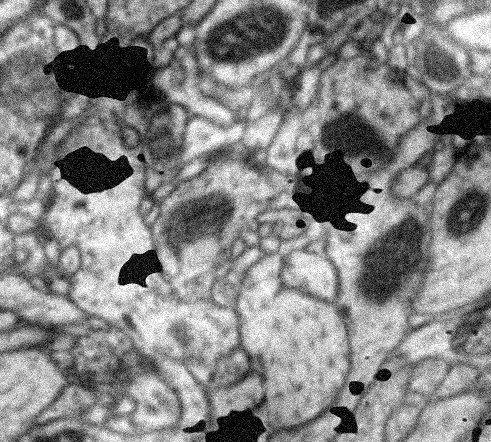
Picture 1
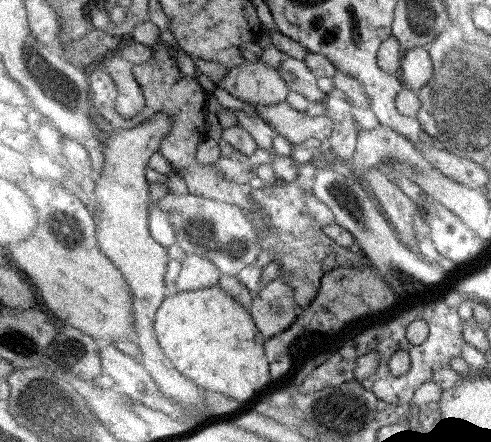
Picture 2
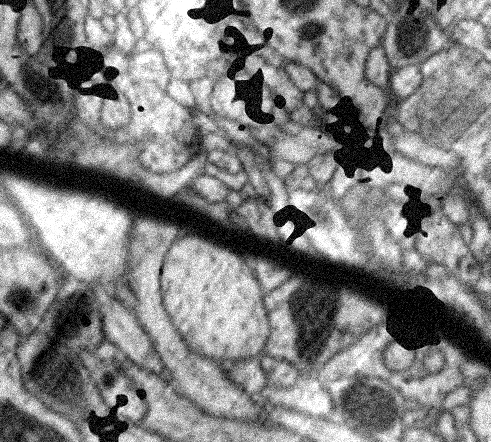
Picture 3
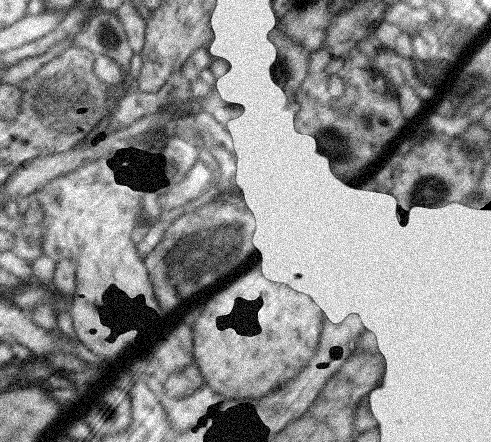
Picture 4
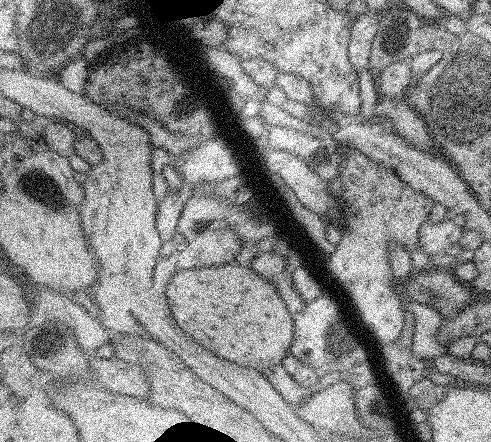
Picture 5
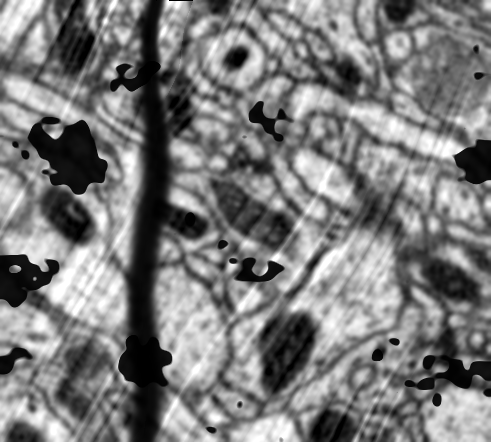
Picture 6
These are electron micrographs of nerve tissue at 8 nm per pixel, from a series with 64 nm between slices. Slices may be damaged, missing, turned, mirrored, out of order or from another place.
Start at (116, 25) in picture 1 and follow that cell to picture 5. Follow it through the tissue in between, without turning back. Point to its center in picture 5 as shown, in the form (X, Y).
(278, 18)

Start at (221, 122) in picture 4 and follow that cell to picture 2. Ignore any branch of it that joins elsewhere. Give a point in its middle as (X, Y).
(254, 83)

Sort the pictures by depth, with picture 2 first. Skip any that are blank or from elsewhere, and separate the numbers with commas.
2, 3, 6, 5, 4, 1

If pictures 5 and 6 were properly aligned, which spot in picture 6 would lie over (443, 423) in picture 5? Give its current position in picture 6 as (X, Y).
(428, 413)

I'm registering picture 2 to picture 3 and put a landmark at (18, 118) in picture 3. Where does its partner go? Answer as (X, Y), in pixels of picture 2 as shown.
(33, 108)

